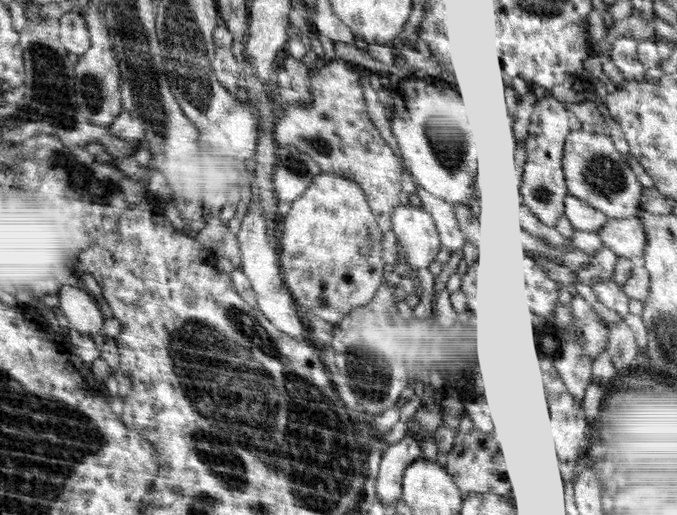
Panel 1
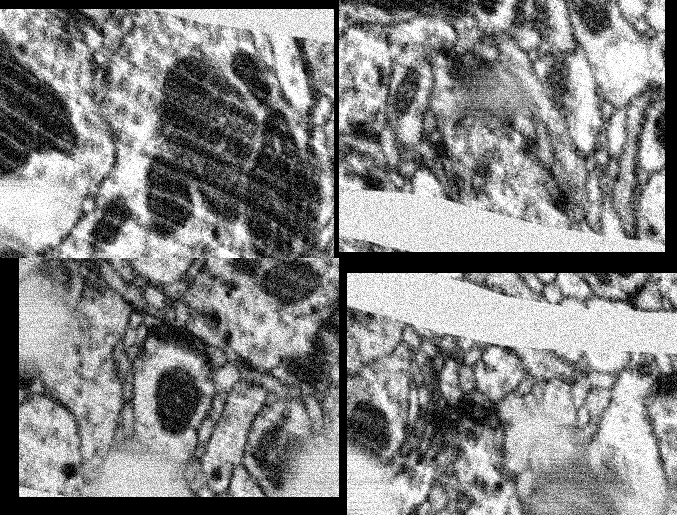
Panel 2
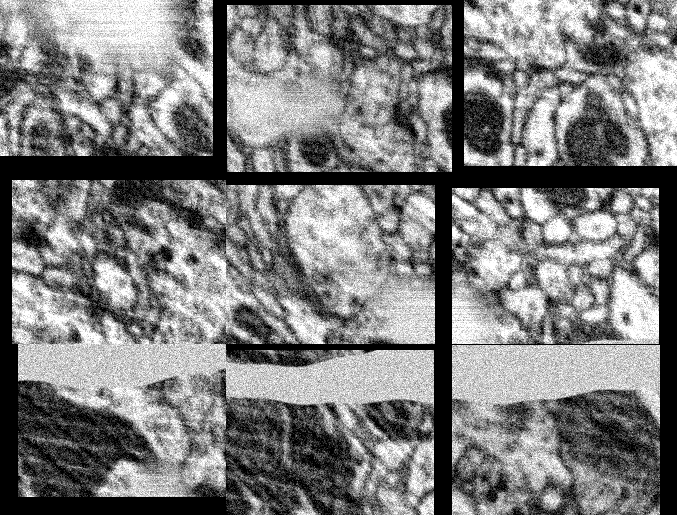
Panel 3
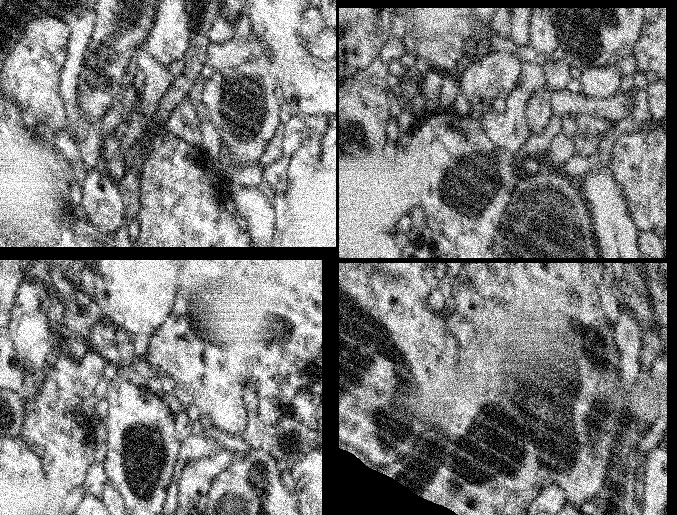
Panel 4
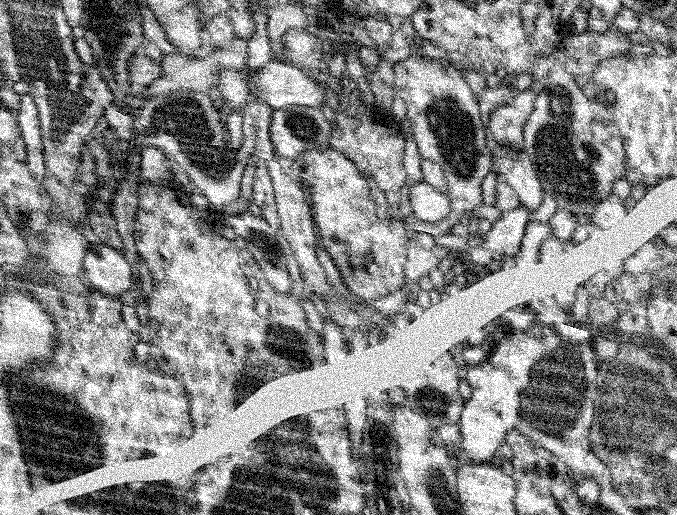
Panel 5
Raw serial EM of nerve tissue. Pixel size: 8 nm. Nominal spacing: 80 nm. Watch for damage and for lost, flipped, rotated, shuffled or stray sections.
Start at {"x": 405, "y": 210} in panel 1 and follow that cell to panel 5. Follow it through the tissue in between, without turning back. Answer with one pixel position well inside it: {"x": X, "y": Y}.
{"x": 430, "y": 205}

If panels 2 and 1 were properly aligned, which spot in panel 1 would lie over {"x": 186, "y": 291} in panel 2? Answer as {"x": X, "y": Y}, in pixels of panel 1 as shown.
{"x": 415, "y": 37}

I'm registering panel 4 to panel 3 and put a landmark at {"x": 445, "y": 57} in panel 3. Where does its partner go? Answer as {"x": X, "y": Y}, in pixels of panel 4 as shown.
{"x": 148, "y": 372}

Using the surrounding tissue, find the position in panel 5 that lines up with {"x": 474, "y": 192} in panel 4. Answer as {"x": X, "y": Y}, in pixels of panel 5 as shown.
{"x": 558, "y": 401}

